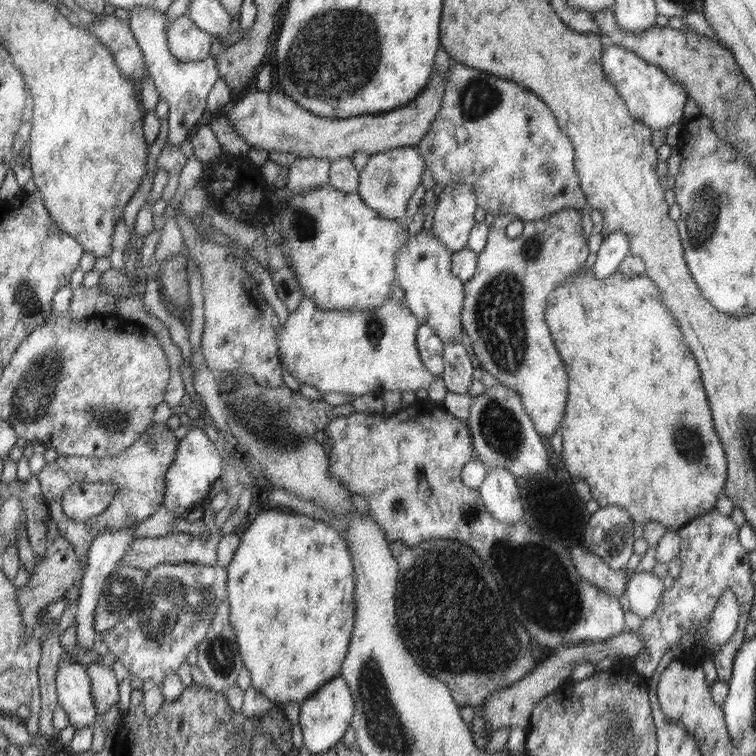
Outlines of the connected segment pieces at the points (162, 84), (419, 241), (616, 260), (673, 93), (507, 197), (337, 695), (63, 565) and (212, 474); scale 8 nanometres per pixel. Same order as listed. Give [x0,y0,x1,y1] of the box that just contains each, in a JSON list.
[[127,8,219,145],[396,230,465,344],[592,230,630,281],[603,45,692,130],[416,62,588,221],[299,676,355,754],[16,534,86,638],[164,427,222,514]]

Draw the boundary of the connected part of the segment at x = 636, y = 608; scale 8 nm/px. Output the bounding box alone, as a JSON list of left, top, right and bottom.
[625,572,664,620]

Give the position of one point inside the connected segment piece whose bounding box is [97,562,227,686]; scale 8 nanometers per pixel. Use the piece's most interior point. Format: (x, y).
(179, 601)

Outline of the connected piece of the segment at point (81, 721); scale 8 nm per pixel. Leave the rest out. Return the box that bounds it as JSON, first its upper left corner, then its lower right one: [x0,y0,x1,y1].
[56,655,98,729]

